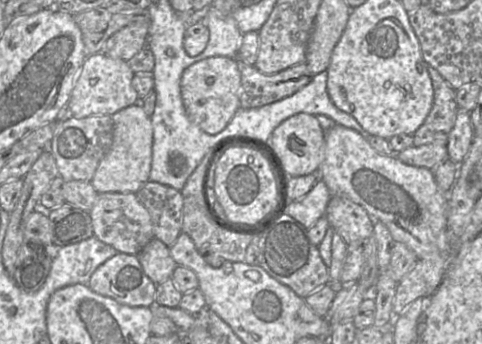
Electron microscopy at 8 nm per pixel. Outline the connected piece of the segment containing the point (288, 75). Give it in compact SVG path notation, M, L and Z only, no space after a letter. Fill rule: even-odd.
M239 61L240 108L262 107L293 95L313 79L307 64L301 63L275 74L264 74L255 65Z

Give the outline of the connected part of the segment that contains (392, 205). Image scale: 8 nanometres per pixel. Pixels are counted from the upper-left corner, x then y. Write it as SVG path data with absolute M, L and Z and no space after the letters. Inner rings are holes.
M336 124L325 131L324 159L316 173L328 187L331 197L347 197L362 206L375 222L387 227L395 242L411 249L418 260L445 254L448 198L439 189L433 170L405 164L395 155L382 155L359 132Z

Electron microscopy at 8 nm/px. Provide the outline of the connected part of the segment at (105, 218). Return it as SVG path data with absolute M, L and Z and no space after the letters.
M98 193L89 215L94 236L118 253L138 255L154 238L151 216L136 193Z

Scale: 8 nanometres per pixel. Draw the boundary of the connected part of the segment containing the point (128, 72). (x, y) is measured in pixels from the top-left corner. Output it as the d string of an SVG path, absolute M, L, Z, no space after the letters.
M104 52L88 55L76 76L62 117L84 118L93 115L113 115L126 107L139 103L141 100L132 85L134 75L127 61L112 58Z

